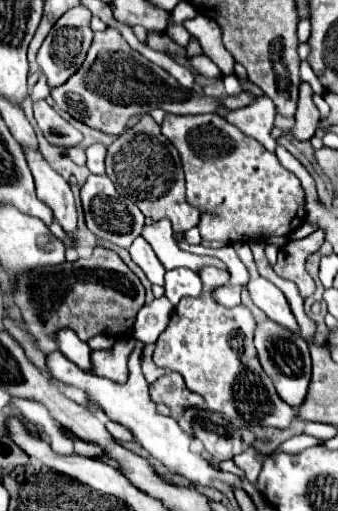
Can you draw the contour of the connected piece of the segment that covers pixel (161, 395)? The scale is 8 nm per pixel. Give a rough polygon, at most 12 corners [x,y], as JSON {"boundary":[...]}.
{"boundary":[[166,373],[150,385],[150,399],[176,413],[202,407],[182,375]]}

